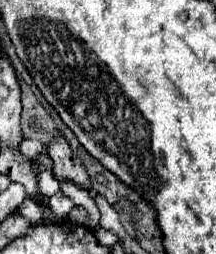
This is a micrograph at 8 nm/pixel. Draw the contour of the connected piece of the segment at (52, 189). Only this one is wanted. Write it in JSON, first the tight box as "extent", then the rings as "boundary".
{"extent":[33,161,59,197],"boundary":[[[33,161],[33,165],[37,165],[37,171],[39,171],[37,179],[39,179],[41,193],[43,193],[45,197],[55,195],[55,193],[59,191],[59,181],[53,177],[51,169],[49,169],[49,167],[45,167],[45,165],[43,165],[43,163],[39,163],[39,161]]]}

